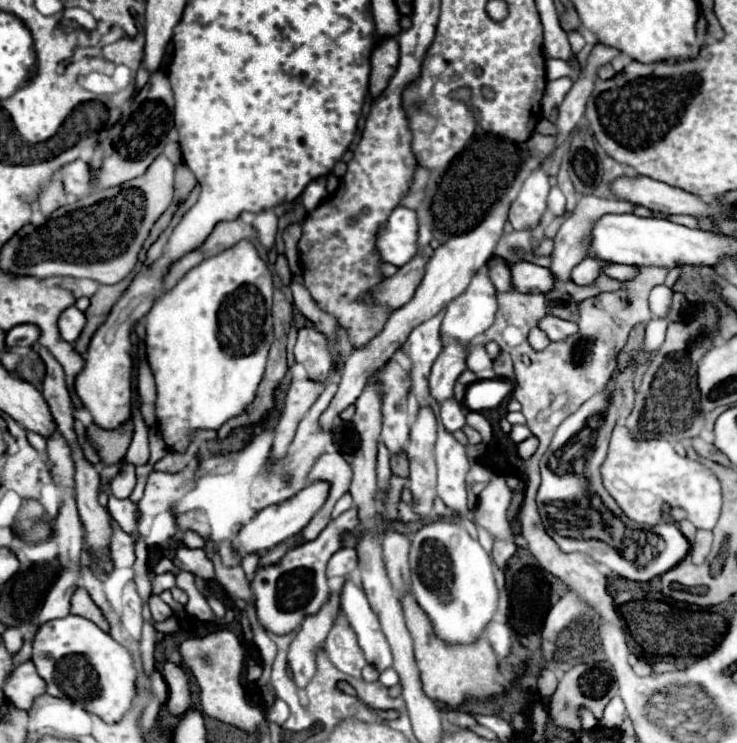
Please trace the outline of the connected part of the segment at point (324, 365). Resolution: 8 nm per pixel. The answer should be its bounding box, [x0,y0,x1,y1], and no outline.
[295,327,333,379]

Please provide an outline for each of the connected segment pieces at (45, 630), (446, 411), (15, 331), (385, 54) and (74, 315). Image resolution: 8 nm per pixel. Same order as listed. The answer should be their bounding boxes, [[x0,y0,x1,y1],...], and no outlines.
[[31,615,137,723],[441,397,465,433],[7,323,41,347],[369,39,399,99],[59,305,87,343]]

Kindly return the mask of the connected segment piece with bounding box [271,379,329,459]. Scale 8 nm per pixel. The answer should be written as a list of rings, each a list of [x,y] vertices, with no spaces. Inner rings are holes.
[[[293,379],[289,389],[287,389],[287,397],[285,397],[285,407],[281,411],[279,417],[279,425],[277,425],[277,433],[273,439],[273,449],[271,449],[271,459],[281,459],[295,435],[295,427],[299,423],[299,419],[303,419],[303,415],[309,411],[309,407],[313,405],[313,401],[319,397],[319,393],[323,391],[323,387],[329,383],[329,379],[325,381],[311,381],[311,379],[303,379],[297,381]]]

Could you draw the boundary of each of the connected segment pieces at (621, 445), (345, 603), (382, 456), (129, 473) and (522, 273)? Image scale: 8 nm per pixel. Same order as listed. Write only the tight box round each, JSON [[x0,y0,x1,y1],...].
[[601,423,721,529],[341,579,393,673],[377,443,391,487],[109,465,135,499],[509,261,555,293]]

